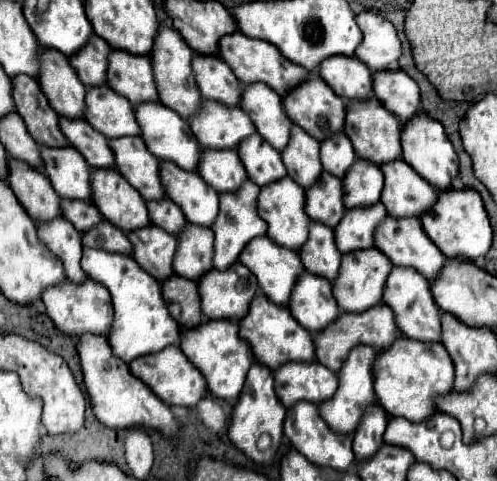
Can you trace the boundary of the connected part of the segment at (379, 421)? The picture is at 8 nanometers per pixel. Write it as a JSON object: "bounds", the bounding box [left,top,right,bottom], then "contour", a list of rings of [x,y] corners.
{"bounds":[353,404,387,460],"contour":[[[379,404],[367,408],[357,432],[353,434],[353,452],[357,452],[357,460],[371,458],[379,446],[383,444],[383,434],[387,428],[387,414]]]}

